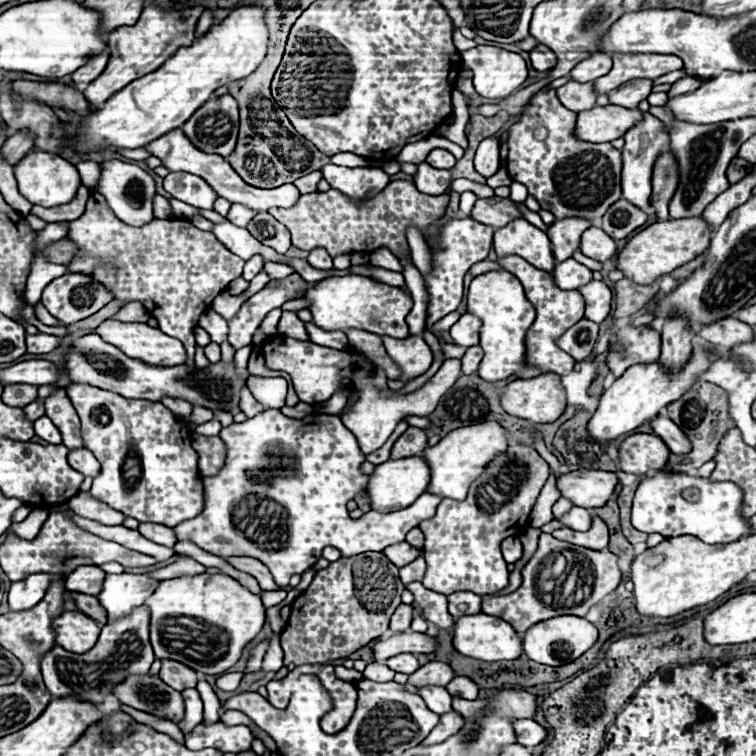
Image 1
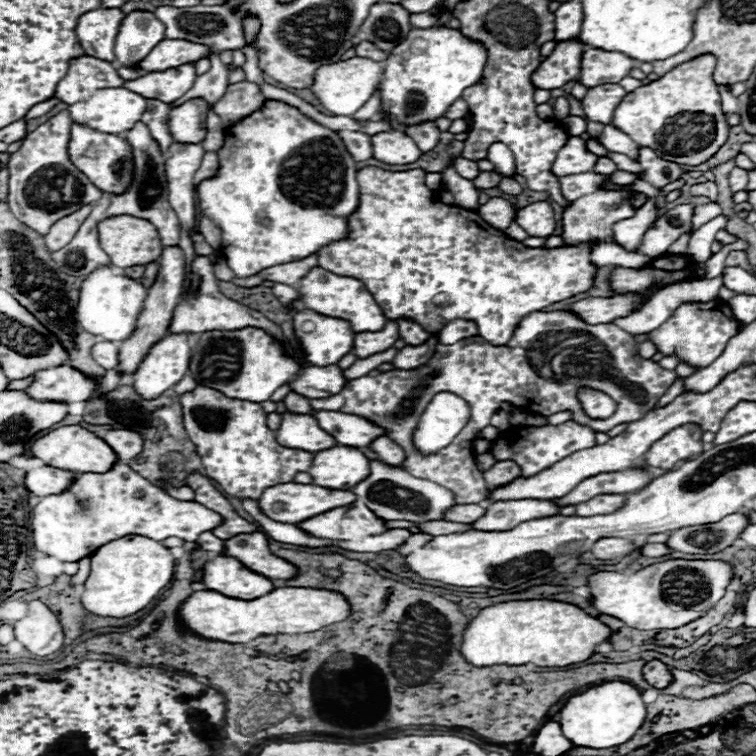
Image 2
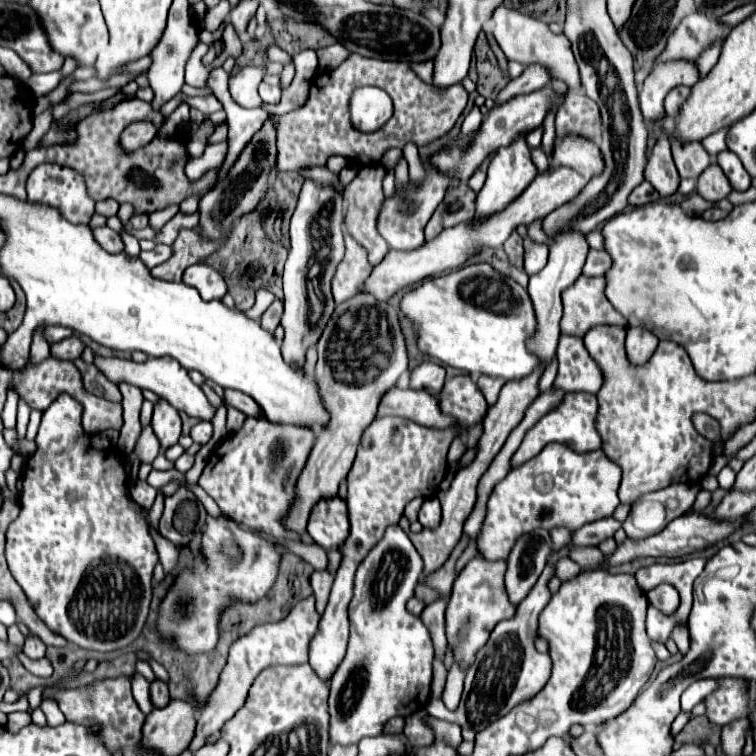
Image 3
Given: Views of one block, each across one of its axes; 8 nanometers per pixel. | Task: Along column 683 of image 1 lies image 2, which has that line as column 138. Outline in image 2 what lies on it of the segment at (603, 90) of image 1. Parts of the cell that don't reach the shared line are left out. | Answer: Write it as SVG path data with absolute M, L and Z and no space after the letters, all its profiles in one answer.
M164 38L164 42L158 42L152 54L148 54L142 62L138 62L138 68L144 72L162 72L168 68L182 66L186 62L198 62L208 54L208 50L210 48L196 46L192 42Z

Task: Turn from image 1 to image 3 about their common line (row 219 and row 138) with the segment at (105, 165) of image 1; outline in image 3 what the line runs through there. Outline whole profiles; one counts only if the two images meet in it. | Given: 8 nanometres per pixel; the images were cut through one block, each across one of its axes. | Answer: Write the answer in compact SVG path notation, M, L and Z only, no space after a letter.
M146 120L132 122L120 134L120 148L124 152L134 152L136 148L142 148L144 144L148 144L154 136L156 136L156 126L152 122L146 122Z

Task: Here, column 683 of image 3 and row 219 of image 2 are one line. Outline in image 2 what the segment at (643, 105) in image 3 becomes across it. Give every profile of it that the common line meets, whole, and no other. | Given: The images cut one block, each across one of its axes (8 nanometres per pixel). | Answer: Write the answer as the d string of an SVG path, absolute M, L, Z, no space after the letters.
M84 206L84 208L76 210L76 214L70 214L68 218L60 218L60 222L56 222L56 226L52 226L52 230L46 234L48 248L50 250L60 250L66 244L70 244L70 240L74 238L80 224L90 214L90 210L92 210L92 206Z

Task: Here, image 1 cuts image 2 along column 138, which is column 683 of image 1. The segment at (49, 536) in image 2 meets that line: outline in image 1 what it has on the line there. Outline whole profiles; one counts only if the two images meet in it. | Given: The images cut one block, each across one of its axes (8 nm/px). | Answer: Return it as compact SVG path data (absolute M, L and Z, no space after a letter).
M654 472L640 482L634 494L632 524L640 532L658 532L664 538L688 534L706 544L724 544L752 534L746 518L740 516L740 506L742 490L734 482L710 482L708 478L698 476Z

